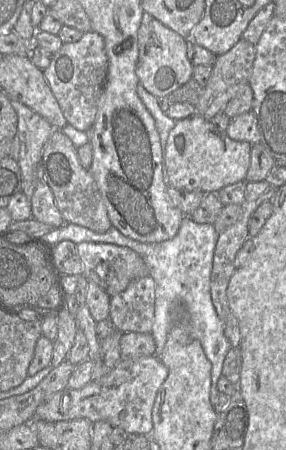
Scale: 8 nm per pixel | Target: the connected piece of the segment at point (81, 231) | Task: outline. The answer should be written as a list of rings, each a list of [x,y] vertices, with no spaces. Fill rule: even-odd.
[[[185,216],[177,234],[170,240],[159,243],[143,243],[124,236],[117,228],[111,227],[105,233],[96,233],[85,227],[64,223],[44,236],[42,242],[51,248],[61,241],[69,240],[76,245],[81,242],[108,243],[128,247],[135,251],[148,267],[155,283],[155,316],[151,335],[156,344],[154,356],[159,358],[166,344],[168,334],[176,321],[176,311],[182,306],[187,315],[186,328],[192,339],[198,340],[212,364],[210,401],[214,409],[219,391],[217,382],[222,375],[223,362],[231,348],[224,335],[223,323],[217,316],[211,300],[210,282],[213,255],[219,234],[212,224],[199,224]]]

